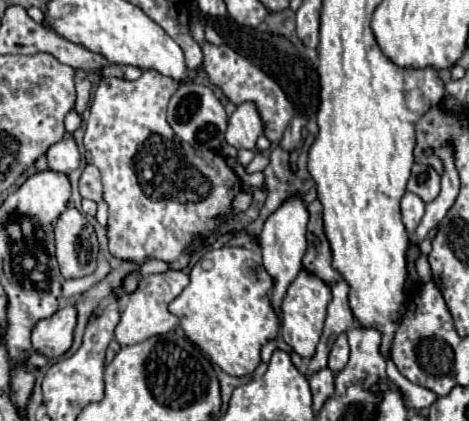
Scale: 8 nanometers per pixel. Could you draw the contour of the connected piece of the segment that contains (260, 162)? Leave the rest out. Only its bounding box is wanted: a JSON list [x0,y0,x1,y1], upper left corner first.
[247,152,269,174]

